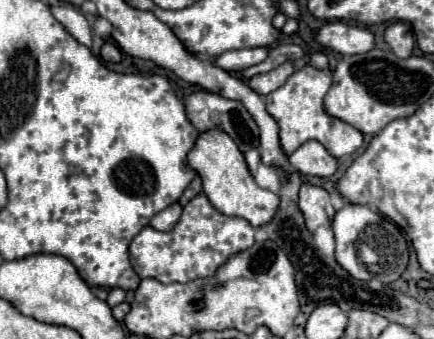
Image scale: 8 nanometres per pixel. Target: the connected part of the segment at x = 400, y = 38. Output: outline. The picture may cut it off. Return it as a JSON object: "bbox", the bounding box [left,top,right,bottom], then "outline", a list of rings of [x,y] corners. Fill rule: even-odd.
{"bbox":[385,21,415,59],"outline":[[[397,21],[385,29],[385,41],[395,51],[395,55],[399,55],[401,59],[405,59],[407,55],[413,53],[415,37],[413,37],[409,25],[405,25],[401,21]]]}

